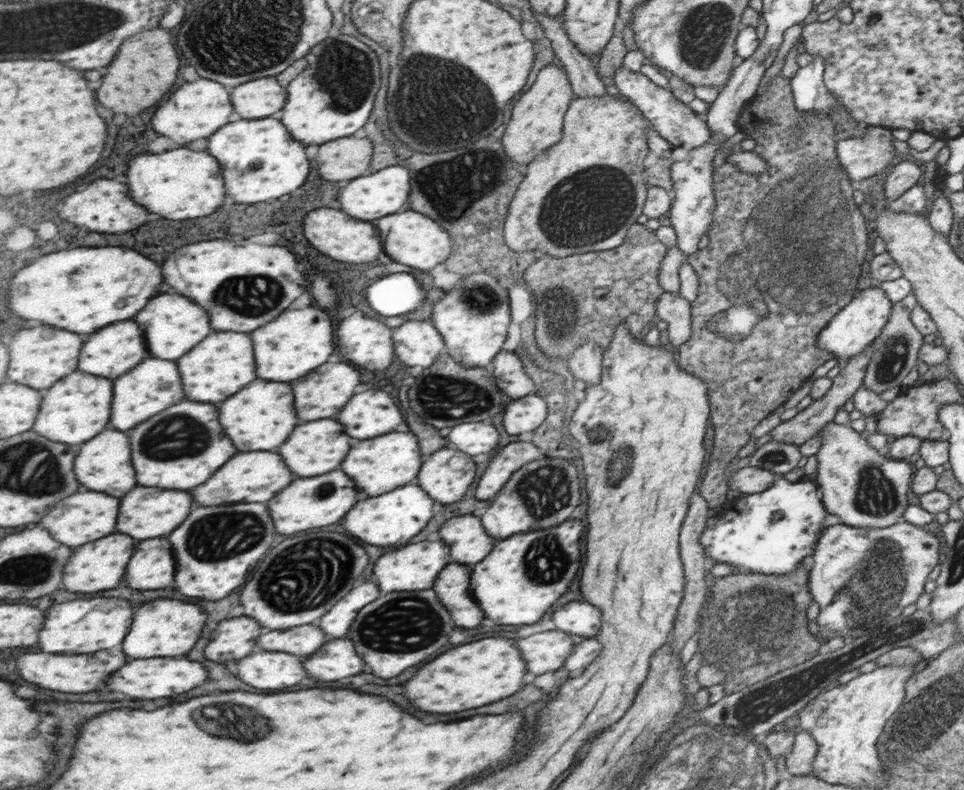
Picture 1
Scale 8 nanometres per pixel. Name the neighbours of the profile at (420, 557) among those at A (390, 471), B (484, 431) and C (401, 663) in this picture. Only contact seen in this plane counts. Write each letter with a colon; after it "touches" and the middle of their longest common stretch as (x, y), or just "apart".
A: apart
B: apart
C: touches (407, 590)

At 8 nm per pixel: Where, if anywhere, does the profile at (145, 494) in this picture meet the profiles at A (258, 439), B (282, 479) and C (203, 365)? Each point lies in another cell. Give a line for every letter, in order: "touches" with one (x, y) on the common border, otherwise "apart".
A: apart
B: touches (193, 497)
C: apart

